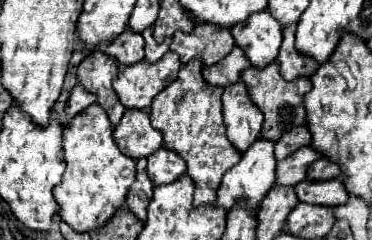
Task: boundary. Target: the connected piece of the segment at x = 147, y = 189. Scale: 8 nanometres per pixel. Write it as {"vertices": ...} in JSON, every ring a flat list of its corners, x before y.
{"vertices":[[141,158,137,160,137,178,131,184,129,192,127,192,127,200,125,206,141,220,145,222,147,218,147,206,153,198,153,182,147,176,147,160]]}

